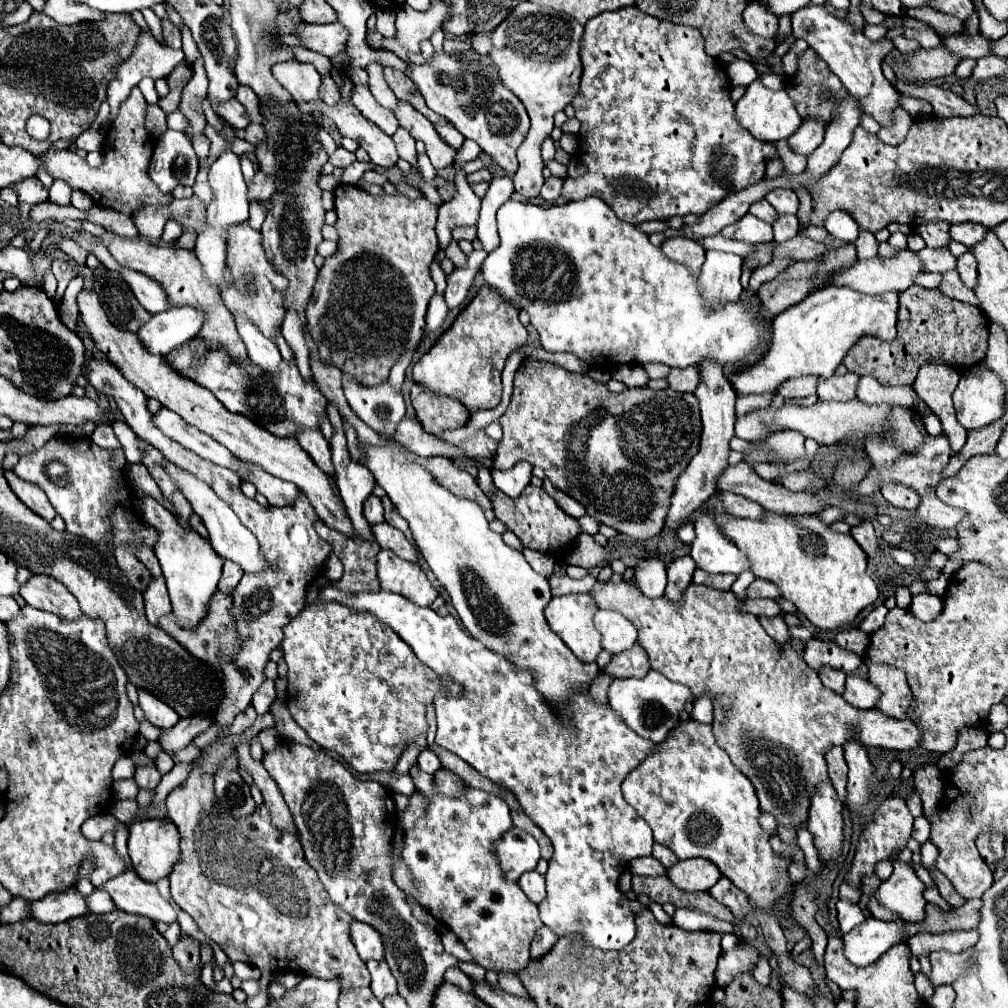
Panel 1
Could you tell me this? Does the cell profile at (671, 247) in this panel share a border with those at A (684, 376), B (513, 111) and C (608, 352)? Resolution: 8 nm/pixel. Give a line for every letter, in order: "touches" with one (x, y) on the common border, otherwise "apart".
A: apart
B: apart
C: touches (678, 261)

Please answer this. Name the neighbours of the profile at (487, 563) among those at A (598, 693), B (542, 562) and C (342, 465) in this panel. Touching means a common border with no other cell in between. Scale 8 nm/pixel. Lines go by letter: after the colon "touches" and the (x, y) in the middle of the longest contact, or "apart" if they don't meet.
A: touches (591, 680)
B: touches (532, 567)
C: touches (370, 473)

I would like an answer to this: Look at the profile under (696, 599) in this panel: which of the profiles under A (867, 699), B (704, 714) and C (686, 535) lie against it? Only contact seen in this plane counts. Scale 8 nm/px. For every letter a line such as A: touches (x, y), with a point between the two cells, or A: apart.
A: touches (854, 706)
B: touches (712, 701)
C: apart

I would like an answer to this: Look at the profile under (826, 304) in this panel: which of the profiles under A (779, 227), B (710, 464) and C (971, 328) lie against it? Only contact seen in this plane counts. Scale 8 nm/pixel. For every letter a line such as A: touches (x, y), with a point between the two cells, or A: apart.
A: apart
B: touches (733, 387)
C: touches (878, 338)

